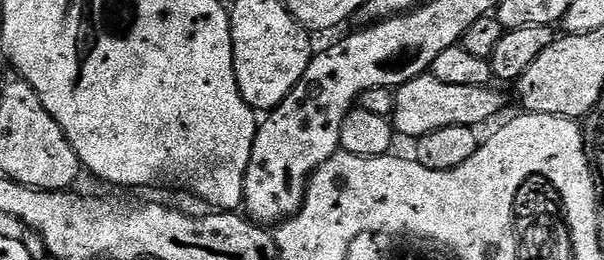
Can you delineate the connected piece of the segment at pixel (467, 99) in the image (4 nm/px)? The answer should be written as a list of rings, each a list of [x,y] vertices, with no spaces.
[[[432,73],[415,77],[396,88],[391,116],[394,132],[398,136],[406,135],[410,141],[416,141],[435,129],[480,128],[481,123],[487,122],[492,115],[499,114],[505,103],[504,97],[493,90],[492,86],[447,85],[447,81],[439,81]]]

